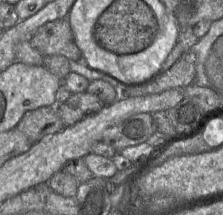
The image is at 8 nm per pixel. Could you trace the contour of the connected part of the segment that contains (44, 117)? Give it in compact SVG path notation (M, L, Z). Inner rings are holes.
M58 106L40 107L26 112L16 126L32 143L64 128Z

